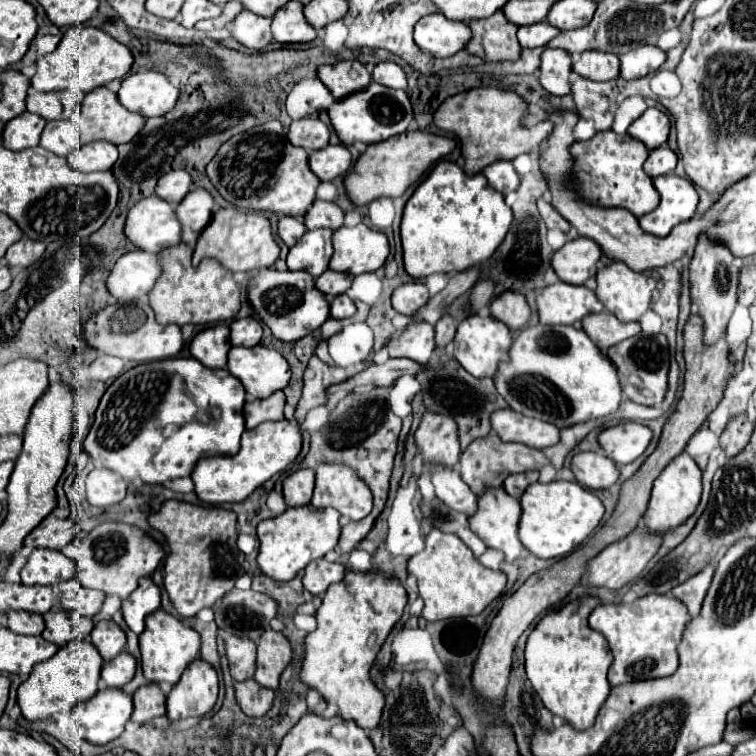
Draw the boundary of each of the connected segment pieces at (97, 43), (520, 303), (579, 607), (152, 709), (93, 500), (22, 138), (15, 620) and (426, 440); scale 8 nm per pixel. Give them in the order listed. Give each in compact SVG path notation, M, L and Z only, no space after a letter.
M72 26L64 32L54 52L36 60L36 76L32 78L32 88L36 92L80 90L88 94L110 80L124 78L130 72L132 60L132 52L106 32L88 26Z
M502 292L500 296L490 300L490 314L504 322L510 330L520 330L528 318L530 318L530 308L526 304L526 298L520 292Z
M584 596L546 614L530 632L524 652L528 680L546 708L578 730L586 730L594 724L594 718L610 692L610 684L606 680L606 672L612 662L608 642L602 634L588 626L588 616L598 604L598 598Z
M146 684L140 686L134 692L134 712L132 720L138 724L146 724L156 716L166 714L166 696L162 694L158 684Z
M98 468L86 476L86 492L88 502L92 506L112 506L124 500L126 496L126 480L112 470Z
M24 112L18 118L12 118L4 126L4 146L8 150L26 150L38 146L40 134L46 126L46 120L38 114Z
M10 610L6 614L6 626L18 634L42 634L44 620L40 614L34 614L34 612Z
M426 410L416 430L418 450L424 454L424 462L442 462L456 466L460 458L458 426L450 416Z

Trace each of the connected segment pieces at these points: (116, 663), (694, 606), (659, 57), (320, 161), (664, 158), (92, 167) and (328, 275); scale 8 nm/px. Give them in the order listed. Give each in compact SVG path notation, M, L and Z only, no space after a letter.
M120 652L114 660L104 662L102 680L110 688L122 688L134 678L134 672L136 672L136 658L128 652Z
M708 564L702 572L698 572L698 576L692 576L690 580L686 580L686 584L678 584L678 588L672 590L672 594L688 606L692 618L698 616L702 608L702 600L710 588L712 576L714 576L714 566Z
M636 46L620 60L620 78L624 80L636 80L650 72L656 72L666 62L666 52L658 46Z
M326 146L322 150L314 150L308 156L310 170L324 182L334 180L336 176L344 176L352 164L352 154L346 146Z
M668 146L654 148L648 156L648 160L644 162L644 172L650 178L670 174L670 172L674 172L674 168L676 168L676 154Z
M98 140L68 154L68 164L80 172L96 172L96 170L110 170L118 160L118 150L114 144Z
M326 270L322 276L316 278L316 288L326 296L338 296L344 294L352 286L352 276L346 272L334 272Z

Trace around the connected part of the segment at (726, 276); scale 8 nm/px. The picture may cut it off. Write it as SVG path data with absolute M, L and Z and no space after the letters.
M700 236L694 258L690 262L690 300L696 304L696 314L704 322L704 344L710 346L720 340L726 332L726 324L736 306L736 288L738 288L738 264L728 248L720 244L710 244L706 236Z

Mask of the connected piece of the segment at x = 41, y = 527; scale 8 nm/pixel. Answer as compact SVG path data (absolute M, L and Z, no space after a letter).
M48 514L24 540L24 546L28 548L54 548L62 550L68 542L72 542L78 534L78 526L66 518L56 518Z

